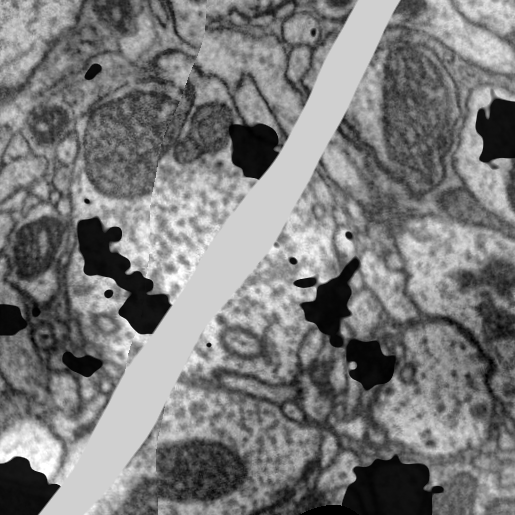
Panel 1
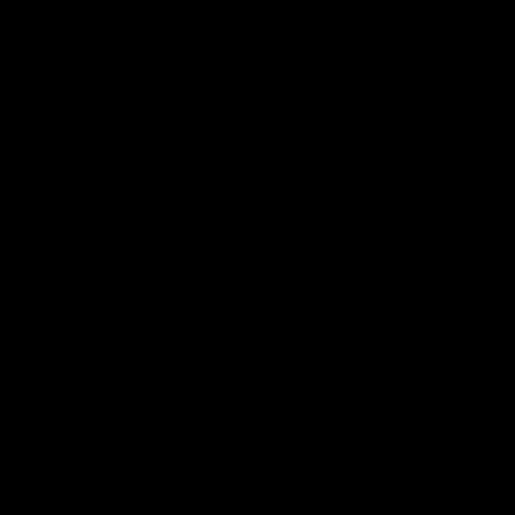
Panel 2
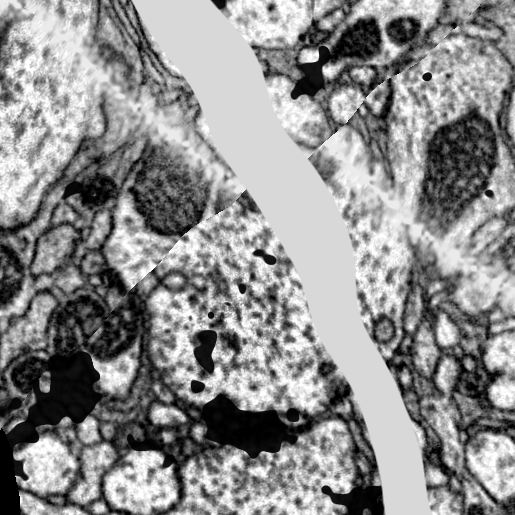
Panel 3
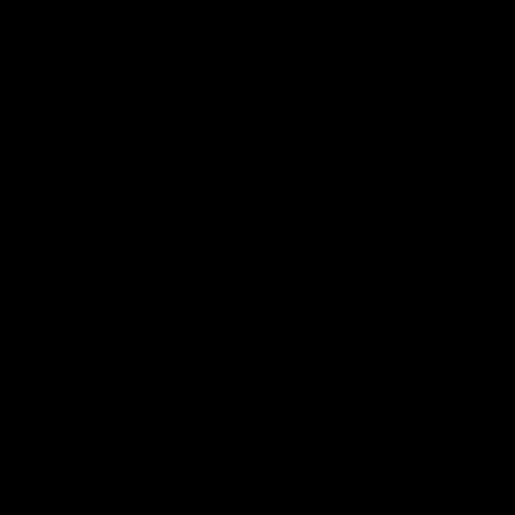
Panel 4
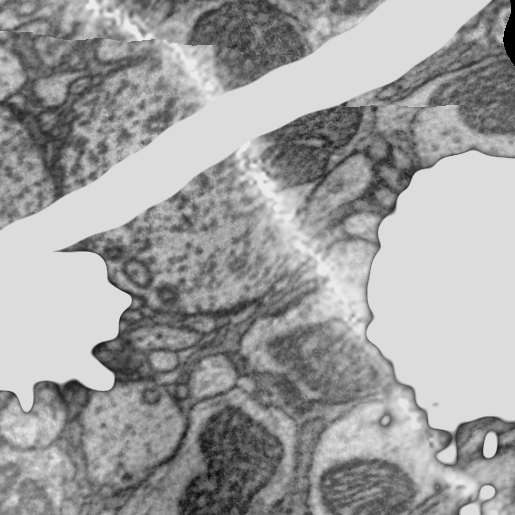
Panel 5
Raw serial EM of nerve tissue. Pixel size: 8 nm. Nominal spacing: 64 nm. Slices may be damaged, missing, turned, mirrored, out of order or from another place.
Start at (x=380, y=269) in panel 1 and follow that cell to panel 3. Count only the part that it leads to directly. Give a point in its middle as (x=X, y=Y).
(x=477, y=297)

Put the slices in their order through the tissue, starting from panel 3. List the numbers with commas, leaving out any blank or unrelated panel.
3, 5, 1

